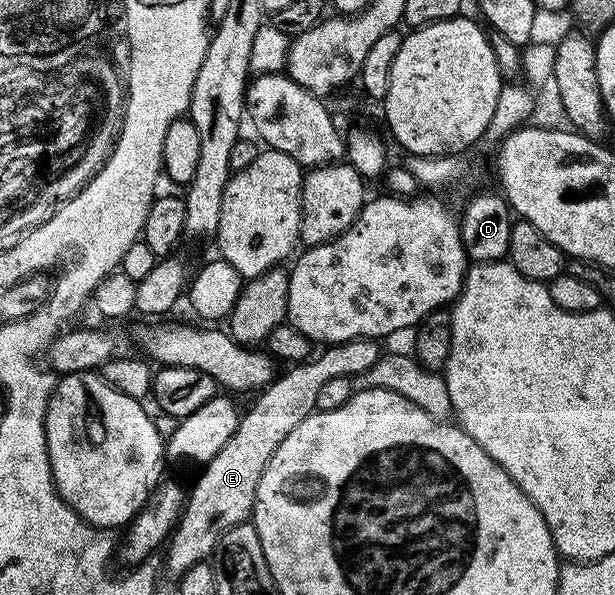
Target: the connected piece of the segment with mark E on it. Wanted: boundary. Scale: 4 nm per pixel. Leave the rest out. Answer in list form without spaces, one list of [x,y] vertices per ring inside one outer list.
[[[361,336],[357,340],[344,340],[341,344],[322,347],[321,353],[318,351],[301,364],[292,365],[285,370],[289,372],[282,371],[252,397],[253,405],[240,413],[237,429],[227,446],[223,446],[223,450],[219,450],[219,454],[200,469],[201,477],[194,482],[193,489],[188,489],[181,518],[164,549],[164,575],[166,572],[172,578],[180,578],[191,566],[206,563],[216,553],[221,535],[252,517],[259,478],[267,462],[271,462],[271,454],[275,454],[279,442],[283,442],[283,438],[287,438],[303,418],[314,412],[319,390],[330,378],[352,378],[371,370],[383,354],[383,348],[377,344],[380,343],[376,339]]]

